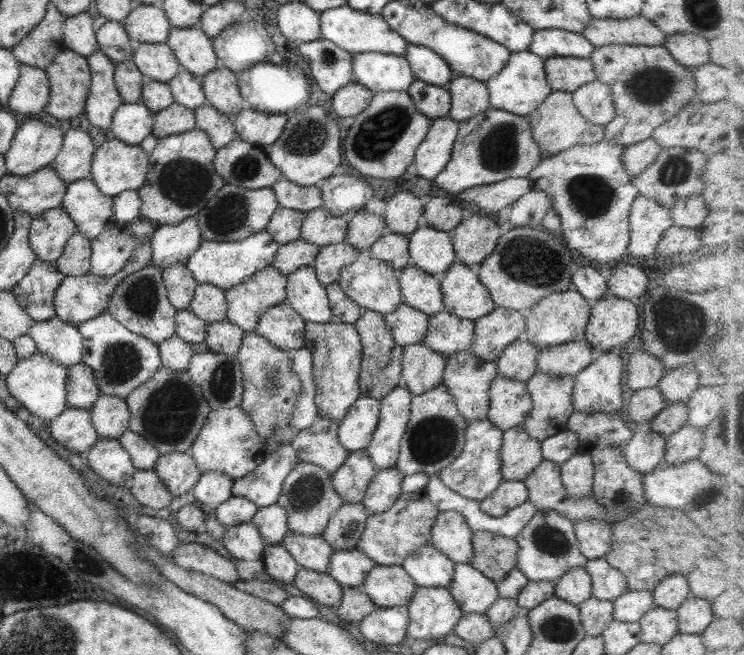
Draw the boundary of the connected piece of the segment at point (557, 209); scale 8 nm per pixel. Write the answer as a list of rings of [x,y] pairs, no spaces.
[[[603,140],[597,142],[597,144],[585,145],[585,144],[576,144],[575,146],[571,146],[571,148],[565,149],[564,151],[558,152],[554,155],[543,156],[543,158],[539,161],[536,168],[533,168],[533,171],[529,172],[528,179],[531,181],[531,186],[533,191],[543,192],[552,203],[552,209],[557,217],[560,220],[559,234],[565,238],[565,244],[567,244],[567,248],[571,248],[571,250],[577,250],[583,258],[587,258],[587,260],[595,260],[595,262],[611,262],[611,260],[617,260],[617,258],[621,258],[621,256],[625,256],[627,251],[627,246],[629,244],[629,227],[628,227],[628,215],[631,204],[633,200],[637,198],[638,193],[637,189],[635,189],[631,182],[631,178],[623,169],[623,165],[621,165],[621,153],[624,151],[624,147],[620,144],[611,144],[610,142],[605,142]]]

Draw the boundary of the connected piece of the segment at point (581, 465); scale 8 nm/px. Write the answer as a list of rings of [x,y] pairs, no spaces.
[[[575,453],[559,465],[560,479],[570,497],[583,497],[592,490],[593,462],[589,455]]]

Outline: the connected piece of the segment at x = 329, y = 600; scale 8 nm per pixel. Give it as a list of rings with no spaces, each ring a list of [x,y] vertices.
[[[301,568],[291,583],[299,592],[307,594],[309,599],[323,606],[336,607],[342,597],[342,587],[327,572],[315,572]]]

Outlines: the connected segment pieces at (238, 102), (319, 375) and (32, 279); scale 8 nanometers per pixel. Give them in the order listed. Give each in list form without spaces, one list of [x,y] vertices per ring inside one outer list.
[[[218,66],[200,77],[199,81],[206,104],[217,112],[232,117],[246,107],[236,85],[236,76],[229,69]]]
[[[308,322],[304,323],[304,347],[312,354],[312,377],[316,386],[314,403],[318,417],[339,421],[353,401],[360,397],[360,336],[352,324]]]
[[[35,259],[26,275],[10,291],[31,320],[43,322],[56,317],[53,297],[63,279],[53,262]]]

